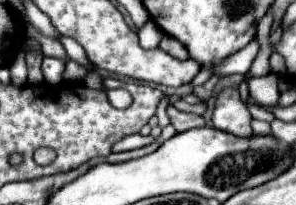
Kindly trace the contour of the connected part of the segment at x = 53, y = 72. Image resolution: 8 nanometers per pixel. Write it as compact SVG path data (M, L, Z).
M44 57L41 68L45 81L52 85L59 84L63 80L65 65L65 60Z

